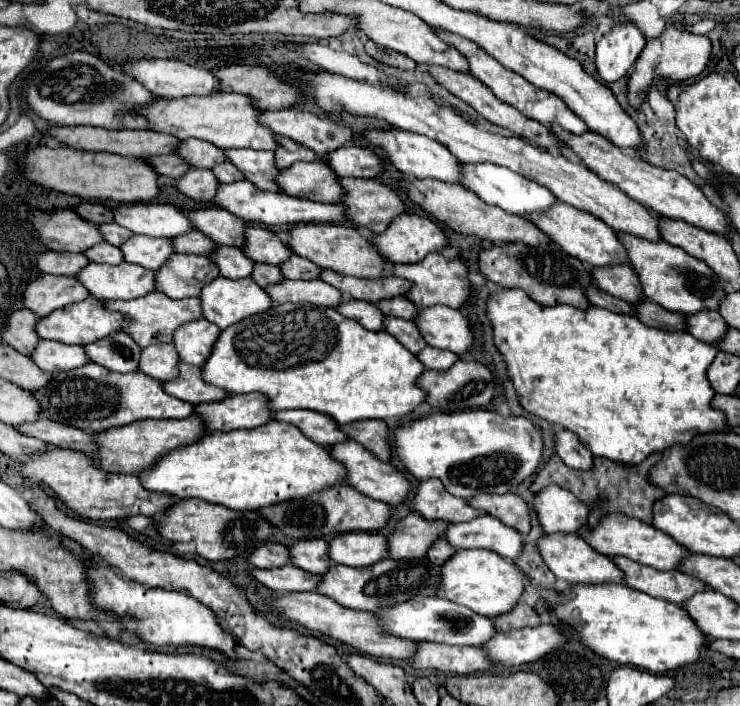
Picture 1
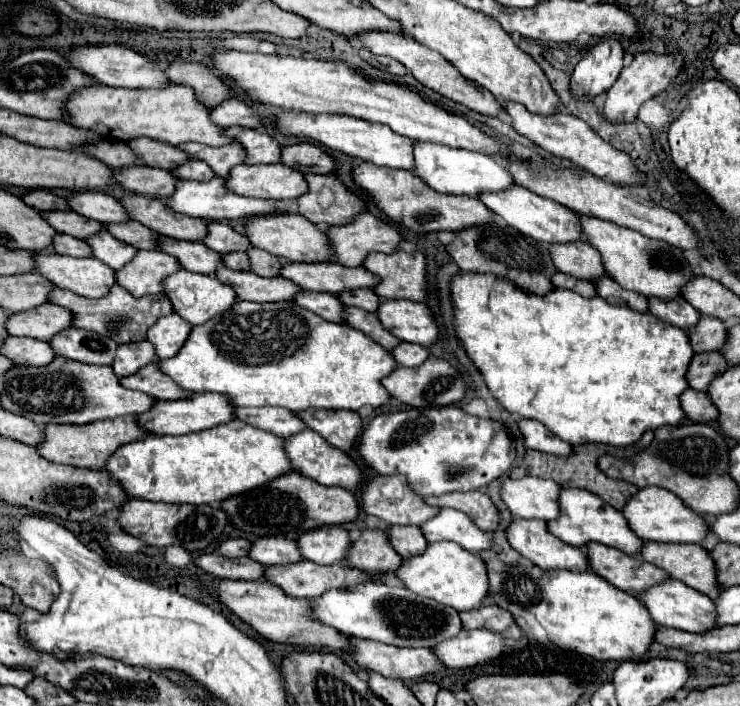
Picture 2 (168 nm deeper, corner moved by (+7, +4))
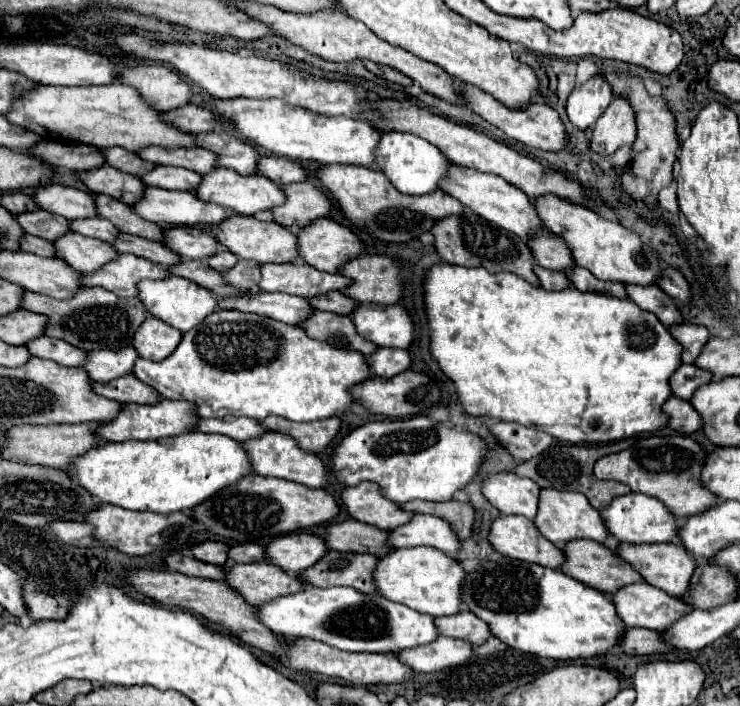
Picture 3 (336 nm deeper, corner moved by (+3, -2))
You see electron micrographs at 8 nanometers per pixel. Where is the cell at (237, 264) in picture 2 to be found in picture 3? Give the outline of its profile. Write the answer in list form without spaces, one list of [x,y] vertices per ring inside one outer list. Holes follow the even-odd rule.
[[[220,248],[216,256],[208,258],[208,264],[210,264],[214,270],[218,270],[218,272],[228,272],[230,268],[234,268],[236,262],[238,262],[238,256],[234,256],[234,254],[232,254],[230,250],[226,250],[226,248]]]

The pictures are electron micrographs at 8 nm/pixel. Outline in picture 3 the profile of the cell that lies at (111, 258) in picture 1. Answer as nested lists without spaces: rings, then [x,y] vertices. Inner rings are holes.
[[[26,234],[26,236],[22,238],[22,250],[24,250],[24,252],[38,254],[38,256],[56,256],[56,246],[54,246],[54,242],[42,240],[42,238],[30,236],[30,234]]]

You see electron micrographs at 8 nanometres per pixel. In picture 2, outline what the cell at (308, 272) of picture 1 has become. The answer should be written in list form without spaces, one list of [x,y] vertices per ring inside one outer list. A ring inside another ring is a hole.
[[[250,248],[250,250],[246,250],[246,254],[250,258],[250,272],[254,272],[258,276],[278,276],[280,266],[286,264],[284,258],[276,258],[258,248]]]

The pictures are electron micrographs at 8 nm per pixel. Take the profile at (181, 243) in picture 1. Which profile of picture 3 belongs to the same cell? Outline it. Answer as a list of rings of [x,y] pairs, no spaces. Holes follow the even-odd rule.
[[[106,218],[78,220],[78,222],[74,220],[74,222],[70,222],[70,230],[72,230],[72,232],[80,232],[80,234],[90,236],[90,238],[98,238],[98,240],[110,242],[110,244],[120,236],[118,228],[114,228],[114,226],[110,224],[110,220],[106,220]]]

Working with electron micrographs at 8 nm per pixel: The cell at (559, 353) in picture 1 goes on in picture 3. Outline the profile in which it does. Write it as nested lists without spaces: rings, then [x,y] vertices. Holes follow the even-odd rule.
[[[438,264],[434,266],[426,276],[426,310],[428,310],[428,322],[430,322],[430,352],[438,360],[442,372],[454,380],[456,390],[460,394],[460,402],[464,410],[472,416],[492,416],[506,422],[518,422],[524,426],[542,428],[550,436],[558,438],[566,444],[598,444],[598,442],[614,442],[624,440],[634,434],[642,432],[656,432],[664,426],[668,426],[670,416],[662,410],[664,402],[672,396],[670,392],[670,374],[676,372],[676,368],[682,364],[682,344],[678,344],[672,334],[666,330],[666,326],[650,312],[644,312],[638,308],[632,300],[618,300],[614,296],[606,294],[592,294],[592,292],[580,292],[576,288],[566,288],[558,292],[548,292],[544,288],[534,288],[526,284],[526,280],[500,272],[500,274],[488,274],[484,268],[464,268],[464,266],[450,266],[450,264]]]

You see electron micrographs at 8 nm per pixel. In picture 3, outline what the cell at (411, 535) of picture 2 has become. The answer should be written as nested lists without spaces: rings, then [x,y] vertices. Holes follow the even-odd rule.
[[[346,520],[342,524],[330,524],[326,530],[326,542],[330,550],[338,552],[370,552],[378,558],[388,556],[394,548],[390,548],[390,532],[374,528],[370,524],[362,524],[356,520]]]

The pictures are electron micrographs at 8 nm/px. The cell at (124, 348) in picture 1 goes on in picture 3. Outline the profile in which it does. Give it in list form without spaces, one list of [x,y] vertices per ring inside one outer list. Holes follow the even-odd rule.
[[[38,336],[30,344],[26,344],[32,356],[54,360],[62,366],[84,366],[88,360],[88,352],[72,346],[66,340],[50,338],[50,336]]]

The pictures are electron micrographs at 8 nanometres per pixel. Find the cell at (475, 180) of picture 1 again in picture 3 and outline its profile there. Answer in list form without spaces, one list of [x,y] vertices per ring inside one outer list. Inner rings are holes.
[[[384,132],[378,152],[376,152],[376,168],[380,168],[390,182],[404,194],[432,194],[440,188],[442,176],[450,172],[456,164],[442,154],[442,150],[434,148],[434,144],[428,144],[428,140],[422,140],[414,134],[406,132]]]

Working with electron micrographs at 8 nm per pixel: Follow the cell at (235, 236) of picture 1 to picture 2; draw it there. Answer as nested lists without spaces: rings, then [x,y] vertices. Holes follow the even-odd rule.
[[[132,194],[124,196],[120,202],[126,206],[126,214],[130,214],[132,220],[148,226],[156,234],[188,242],[198,242],[206,236],[206,220],[176,214],[158,198]]]

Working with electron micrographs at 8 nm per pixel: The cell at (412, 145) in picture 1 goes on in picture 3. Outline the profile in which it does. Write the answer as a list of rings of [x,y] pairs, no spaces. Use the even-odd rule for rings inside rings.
[[[214,100],[216,112],[222,118],[234,120],[242,136],[266,148],[268,152],[292,160],[316,160],[320,164],[358,164],[372,166],[374,154],[380,144],[380,132],[370,124],[360,120],[350,120],[344,116],[326,118],[304,108],[290,108],[282,100]]]

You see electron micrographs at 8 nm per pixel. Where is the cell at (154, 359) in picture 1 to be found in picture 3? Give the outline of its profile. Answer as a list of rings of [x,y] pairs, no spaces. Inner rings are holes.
[[[128,346],[122,350],[94,350],[90,352],[90,362],[86,362],[86,372],[94,382],[110,382],[118,376],[132,374],[138,352]]]

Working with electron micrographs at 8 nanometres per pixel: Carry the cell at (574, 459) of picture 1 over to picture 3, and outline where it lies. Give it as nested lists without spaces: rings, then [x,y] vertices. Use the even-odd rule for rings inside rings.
[[[498,422],[490,430],[502,442],[502,446],[508,448],[508,452],[518,460],[530,460],[536,454],[542,454],[544,450],[558,444],[546,432],[516,422]]]

